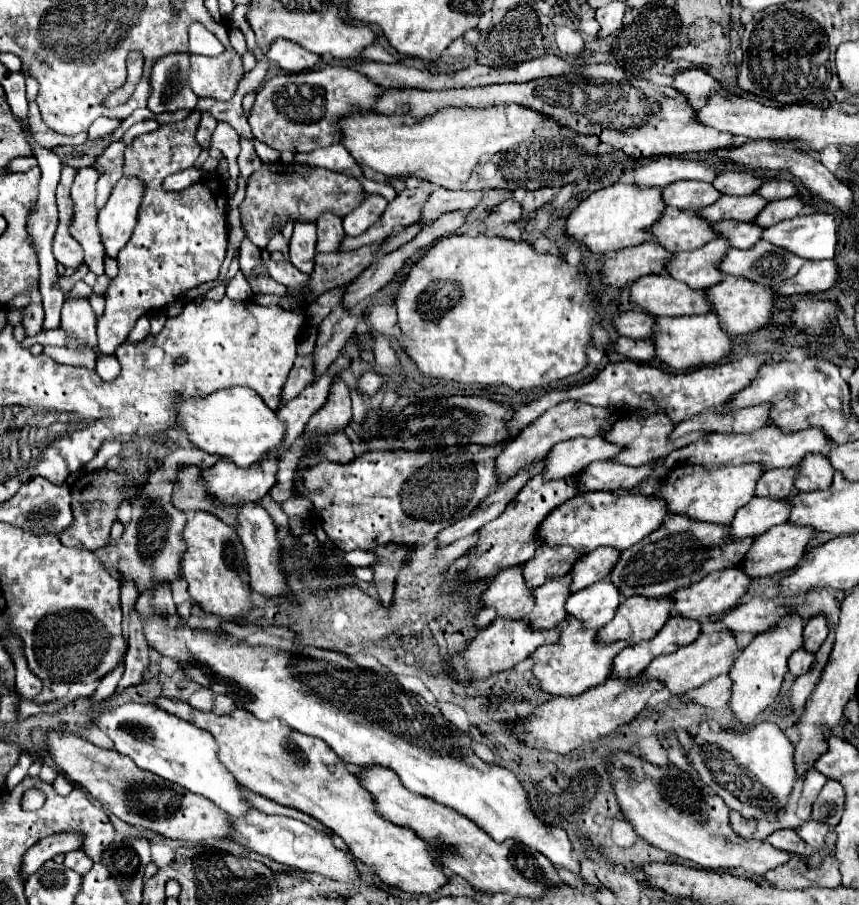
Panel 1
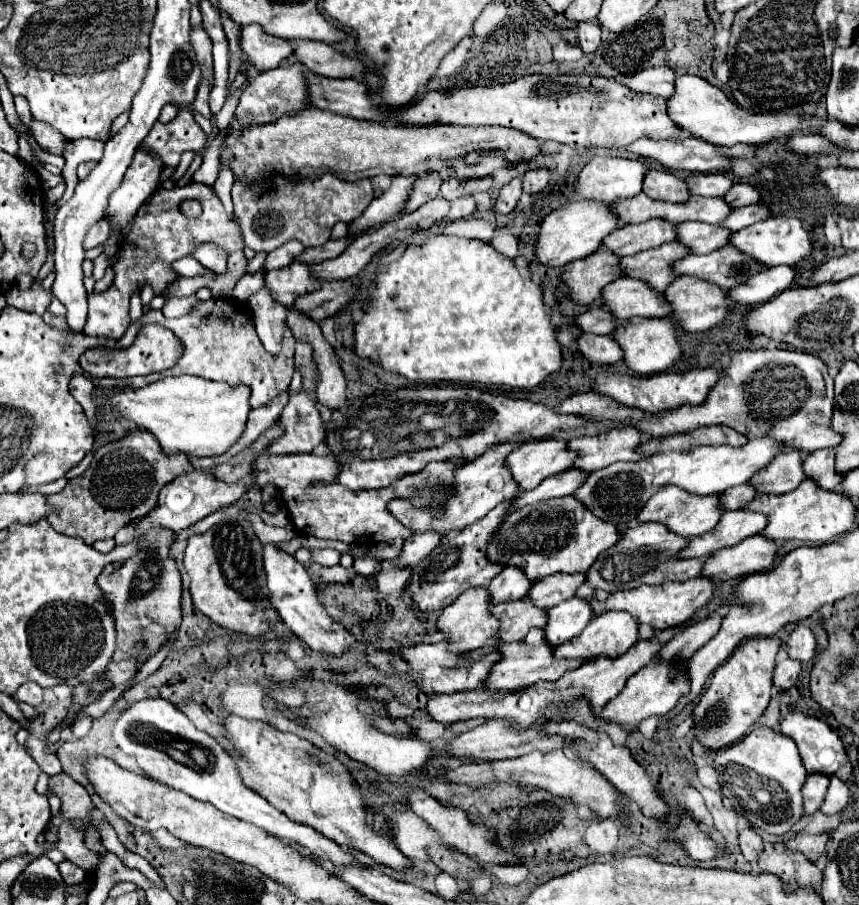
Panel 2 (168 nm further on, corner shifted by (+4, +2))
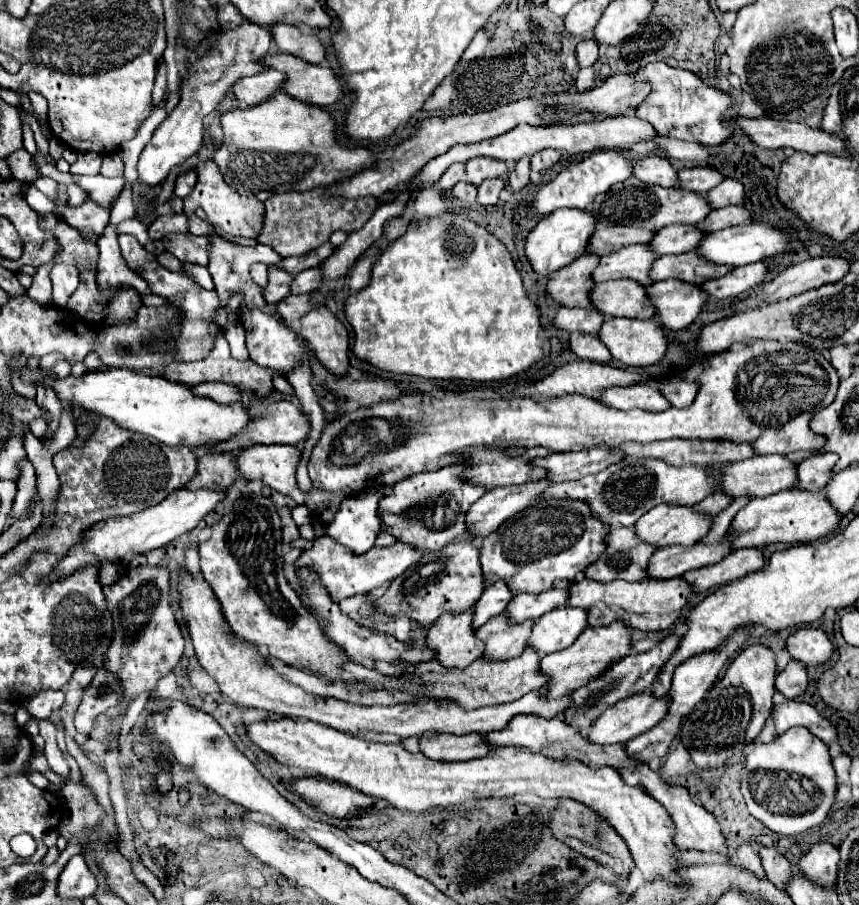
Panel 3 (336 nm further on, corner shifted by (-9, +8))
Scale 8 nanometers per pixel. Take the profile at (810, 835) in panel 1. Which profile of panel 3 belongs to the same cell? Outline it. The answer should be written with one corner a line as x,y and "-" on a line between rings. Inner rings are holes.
827,841
811,845
807,853
801,855
797,867
821,885
835,885
837,879
837,863
839,863
839,849

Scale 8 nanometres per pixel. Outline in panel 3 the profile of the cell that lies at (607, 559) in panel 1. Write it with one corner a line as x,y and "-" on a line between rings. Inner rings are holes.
553,587
543,593
517,593
505,611
513,621
527,621
527,619
539,619
541,615
561,605
567,605
567,601
569,591

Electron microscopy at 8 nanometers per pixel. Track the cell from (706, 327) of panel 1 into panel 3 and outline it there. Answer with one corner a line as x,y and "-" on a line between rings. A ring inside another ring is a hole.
605,319
601,331
599,331
599,339
611,349
613,359
621,361
623,365
629,367
649,367
659,363
669,347
669,339
665,335
663,325
659,325
655,319

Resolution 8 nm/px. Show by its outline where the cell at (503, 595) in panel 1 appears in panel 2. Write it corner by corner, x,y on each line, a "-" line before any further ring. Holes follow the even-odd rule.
470,589
466,593
462,593
458,599
454,599
454,603
450,603
450,607
442,609
436,627
440,633
446,633
448,637
448,651
456,653
456,655
464,655
470,653
474,649
480,649
490,637
494,637
494,633
498,631
500,621
490,615
490,603
488,603
488,589

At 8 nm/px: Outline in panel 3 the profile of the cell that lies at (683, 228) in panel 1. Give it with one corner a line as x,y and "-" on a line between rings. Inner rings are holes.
607,225
607,227
599,227
593,237
591,237
591,245
587,251
599,253
599,255
607,255
607,253
615,253
627,245
633,243
649,243
655,237
657,231
651,229
641,229
641,227
631,227
631,225

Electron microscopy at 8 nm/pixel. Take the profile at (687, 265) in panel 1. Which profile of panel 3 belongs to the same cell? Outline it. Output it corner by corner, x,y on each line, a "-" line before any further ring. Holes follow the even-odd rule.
629,245
611,255
603,255
601,263
597,265
593,273
593,279
601,283
609,279
629,277
629,279
639,281
643,287
649,287
655,283
649,277
655,259
657,259
657,253
651,251
649,245

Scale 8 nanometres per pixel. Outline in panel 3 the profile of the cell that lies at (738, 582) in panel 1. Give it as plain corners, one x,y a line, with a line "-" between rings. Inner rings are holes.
583,579
579,583
573,583
569,587
571,593
571,605
583,607
589,613
589,625
599,627
607,625
613,619
623,619
627,627
631,629
641,629
641,631
661,631
661,629
671,629
675,621
679,619
681,611
687,607
693,587
683,579
669,579
669,581
659,581
659,579
647,579
641,583
629,583
629,581
609,581
609,583
597,583
591,579

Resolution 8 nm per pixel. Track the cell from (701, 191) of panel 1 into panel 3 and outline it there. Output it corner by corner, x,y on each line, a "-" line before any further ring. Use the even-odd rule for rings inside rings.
645,157
635,163
635,177
661,187
679,187
679,177
665,157

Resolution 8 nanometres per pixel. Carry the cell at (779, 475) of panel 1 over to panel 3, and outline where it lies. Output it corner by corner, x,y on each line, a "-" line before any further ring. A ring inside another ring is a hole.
713,493
711,497
705,497
703,503
699,505
693,505
697,511
703,511
703,513
709,513
709,515
719,515
725,507
729,507
731,503
735,501
735,497
727,495
727,493

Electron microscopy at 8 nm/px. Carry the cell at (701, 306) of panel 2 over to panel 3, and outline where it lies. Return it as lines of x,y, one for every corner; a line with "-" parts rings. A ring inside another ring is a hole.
679,279
659,281
647,287
653,305
661,317
665,329
685,329
703,311
709,293
701,285
693,285

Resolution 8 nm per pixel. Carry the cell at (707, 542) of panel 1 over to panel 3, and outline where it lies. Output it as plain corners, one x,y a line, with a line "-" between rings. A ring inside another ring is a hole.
611,527
605,553
587,567
587,579
607,583
611,579
645,581
655,545
637,537
633,527

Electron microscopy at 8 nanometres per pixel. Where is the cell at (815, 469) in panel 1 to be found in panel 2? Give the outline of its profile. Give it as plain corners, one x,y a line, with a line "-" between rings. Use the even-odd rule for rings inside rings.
794,449
780,451
774,457
774,463
766,471
758,471
750,483
758,487
758,493
790,493
806,479
802,471
802,453

